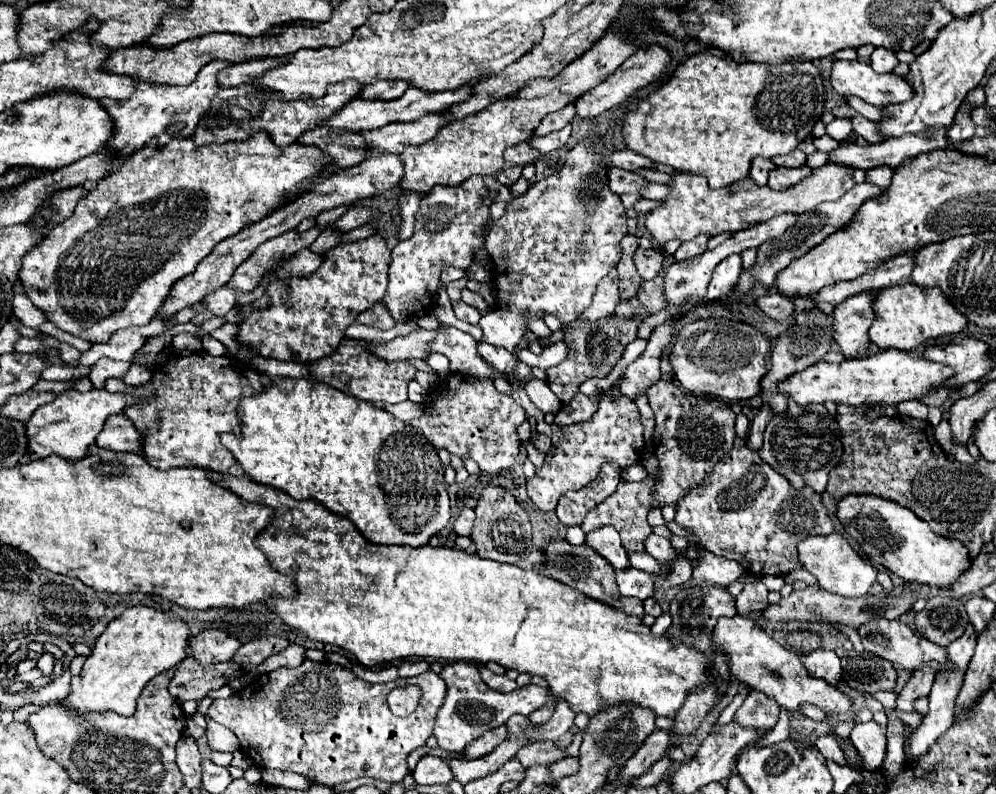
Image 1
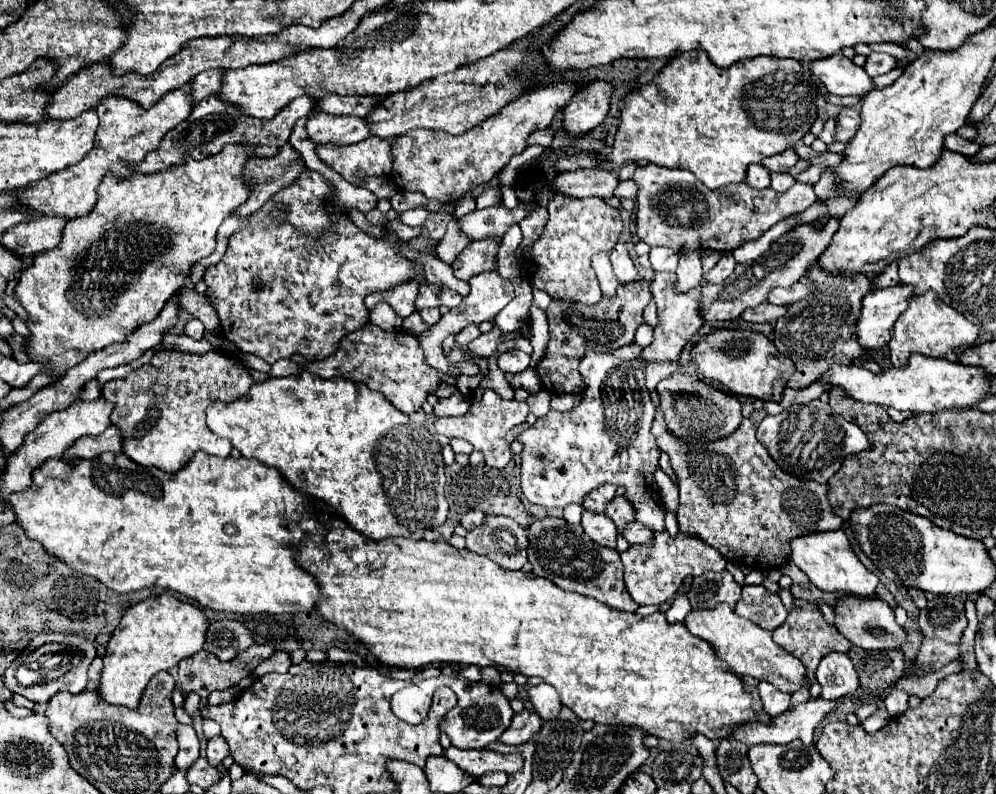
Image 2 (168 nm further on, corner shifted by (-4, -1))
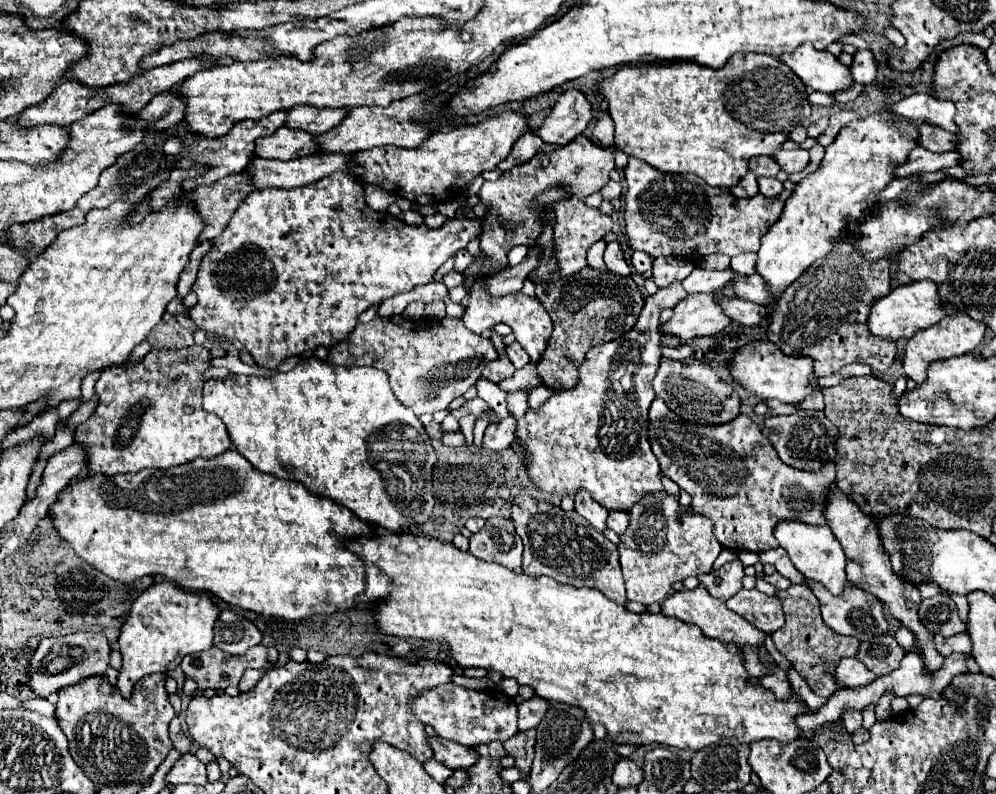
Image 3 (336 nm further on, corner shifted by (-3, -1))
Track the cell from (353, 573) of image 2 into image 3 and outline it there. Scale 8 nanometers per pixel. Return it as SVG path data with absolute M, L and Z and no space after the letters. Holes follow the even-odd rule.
M389 533L389 535L375 535L375 537L357 537L351 541L349 551L357 553L363 561L367 561L367 565L377 565L381 571L385 571L393 583L397 583L397 589L377 607L377 625L385 635L395 635L395 637L403 637L403 639L425 639L425 641L435 641L435 643L443 643L443 649L449 651L459 667L483 667L487 671L497 671L503 677L511 677L515 679L519 685L529 685L535 695L547 699L547 701L559 701L559 703L569 703L569 705L577 705L583 707L587 713L587 721L593 723L601 723L605 725L609 739L613 743L627 743L627 745L667 745L667 747L677 747L677 749L691 749L691 751L699 751L723 737L737 737L737 741L741 743L751 743L751 741L761 741L761 739L775 739L779 743L791 743L799 737L799 729L795 725L795 717L805 715L805 713L813 713L803 699L793 691L789 699L777 699L773 695L773 691L765 689L757 677L751 677L745 669L743 663L743 653L735 643L721 643L717 639L709 639L701 633L701 629L697 629L695 625L665 617L665 615L653 615L653 613L631 613L627 611L623 605L617 605L615 601L607 599L601 591L597 589L577 589L573 585L563 585L557 583L555 579L549 577L531 577L525 573L515 573L511 569L505 569L503 565L497 563L485 563L481 559L475 559L471 553L467 551L459 551L453 543L443 543L431 537L415 537L411 533Z

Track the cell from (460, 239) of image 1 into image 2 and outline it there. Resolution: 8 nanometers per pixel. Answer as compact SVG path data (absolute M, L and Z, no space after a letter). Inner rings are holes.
M404 281L400 285L396 285L394 289L386 291L386 293L374 293L366 297L366 305L372 309L376 303L386 301L390 303L390 307L400 315L400 317L408 317L410 313L416 311L416 297L418 297L418 281Z

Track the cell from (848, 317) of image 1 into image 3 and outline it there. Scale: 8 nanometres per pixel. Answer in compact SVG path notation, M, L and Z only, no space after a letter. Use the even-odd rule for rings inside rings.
M925 279L925 281L917 281L917 283L909 283L909 285L899 285L887 297L879 299L871 311L869 329L871 329L871 333L889 337L889 339L899 339L905 335L911 339L917 331L939 323L945 315L947 315L945 303L937 293L937 285L933 281Z

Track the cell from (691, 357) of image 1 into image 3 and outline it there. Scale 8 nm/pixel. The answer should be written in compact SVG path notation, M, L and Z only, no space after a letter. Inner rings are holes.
M753 341L735 353L731 375L739 385L753 391L755 395L763 399L779 399L783 403L801 403L819 391L811 357L789 357L777 345L763 341Z

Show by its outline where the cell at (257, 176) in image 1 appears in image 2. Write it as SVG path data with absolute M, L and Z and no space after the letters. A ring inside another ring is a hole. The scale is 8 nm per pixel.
M230 143L226 145L220 153L216 155L210 155L208 159L202 159L202 161L196 161L192 157L184 157L184 163L182 165L170 165L158 173L150 173L150 175L132 175L132 177L116 177L110 173L110 177L106 175L100 185L98 185L98 203L96 207L84 215L84 217L76 217L76 219L70 219L68 225L62 229L62 241L58 243L58 247L54 249L48 249L48 251L42 251L42 253L36 253L34 259L32 259L32 265L28 269L22 271L20 279L18 279L18 285L16 285L16 295L22 303L22 307L28 311L28 329L32 331L32 335L28 337L28 355L32 361L40 361L46 365L46 371L52 371L56 375L64 375L66 369L70 369L72 365L84 361L90 353L94 351L100 351L108 345L114 345L114 343L122 343L128 339L128 335L138 329L138 325L142 323L148 323L152 321L164 307L164 303L184 287L184 279L190 275L190 267L194 263L198 263L202 257L208 257L214 249L216 249L216 231L220 227L220 223L232 215L240 205L244 205L248 201L248 197L252 195L252 183L244 179L242 171L248 163L248 159L254 157L254 151L256 151L256 145L238 145L238 143Z

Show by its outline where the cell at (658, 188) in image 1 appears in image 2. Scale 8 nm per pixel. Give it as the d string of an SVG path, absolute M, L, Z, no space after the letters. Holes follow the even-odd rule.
M632 179L622 181L622 185L618 187L618 193L614 193L614 195L616 195L616 197L620 197L620 199L624 199L624 197L636 199L636 195L638 195L638 185L636 185Z

